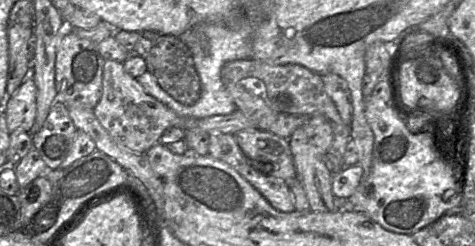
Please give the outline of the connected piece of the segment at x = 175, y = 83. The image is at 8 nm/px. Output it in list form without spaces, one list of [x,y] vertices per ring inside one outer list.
[[[160,35],[156,40],[152,41],[152,48],[146,56],[146,64],[147,71],[155,76],[160,87],[176,101],[183,105],[191,106],[199,100],[201,96],[201,83],[195,68],[193,55],[186,43],[181,41],[178,36]]]

